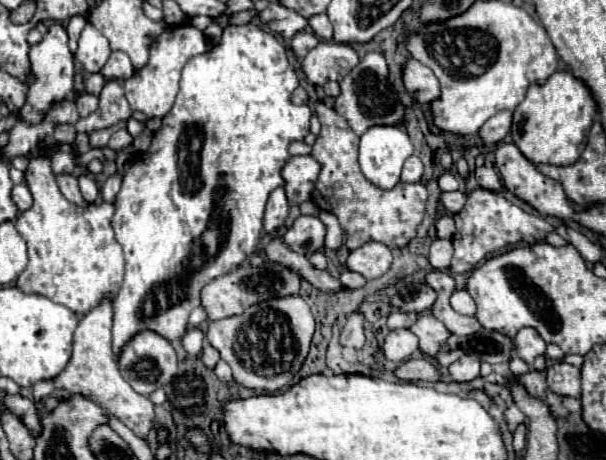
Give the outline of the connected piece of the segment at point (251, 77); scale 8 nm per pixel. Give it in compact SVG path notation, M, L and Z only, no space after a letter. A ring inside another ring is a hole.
M254 24L224 28L220 44L216 44L212 50L208 50L204 54L190 58L190 62L186 62L186 66L182 70L182 80L180 80L180 92L176 96L172 110L162 118L162 126L160 126L160 130L154 132L150 148L146 152L134 156L130 170L126 170L126 174L122 178L122 188L114 200L116 214L112 218L112 226L116 232L116 240L122 244L124 256L126 256L124 282L120 286L118 296L114 298L112 350L116 354L138 330L146 330L146 328L158 330L158 334L162 334L168 340L182 338L186 334L188 316L200 304L200 290L206 286L206 282L210 282L218 276L224 276L228 272L234 272L248 256L252 256L256 252L260 238L262 238L262 214L264 214L266 200L274 188L282 186L280 170L286 164L286 160L290 158L288 144L294 140L304 140L304 136L310 132L308 120L312 116L312 110L308 106L294 106L290 102L290 94L294 92L296 86L298 86L298 76L286 58L284 46L274 38L272 32L268 32L260 26L254 26Z

